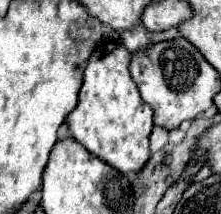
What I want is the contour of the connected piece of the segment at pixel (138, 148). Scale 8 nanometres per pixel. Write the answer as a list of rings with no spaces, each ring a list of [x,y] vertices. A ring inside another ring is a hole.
[[[121,43],[99,45],[89,57],[79,103],[67,117],[71,135],[85,145],[89,153],[123,175],[139,173],[149,161],[149,135],[153,127],[153,111],[143,103],[139,89],[129,75],[129,61],[131,53]]]

